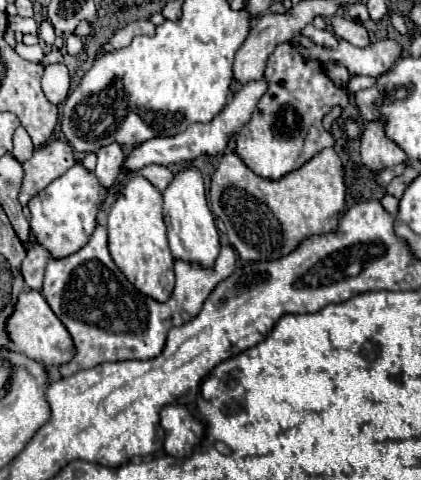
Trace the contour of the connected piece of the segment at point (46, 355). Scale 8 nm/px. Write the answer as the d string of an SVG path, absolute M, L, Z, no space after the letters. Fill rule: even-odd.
M24 290L18 296L18 306L16 306L14 314L10 316L8 330L10 330L10 340L14 342L16 350L26 354L32 360L44 364L44 366L68 364L74 358L74 354L76 354L76 348L74 348L70 332L56 318L56 314L48 306L46 298L38 290Z

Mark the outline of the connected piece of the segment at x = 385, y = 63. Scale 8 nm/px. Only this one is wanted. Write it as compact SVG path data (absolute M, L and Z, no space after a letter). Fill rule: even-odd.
M298 34L290 40L290 44L306 60L314 60L320 64L334 62L348 68L350 74L360 74L360 76L382 76L402 56L402 46L396 40L380 40L366 48L358 48L346 40L338 40L336 48L326 48Z

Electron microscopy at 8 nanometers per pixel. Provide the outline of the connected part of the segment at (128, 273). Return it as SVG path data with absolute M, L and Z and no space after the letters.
M142 176L130 178L126 188L122 190L120 198L108 212L108 246L114 264L120 268L120 272L134 284L136 290L140 290L144 296L154 298L158 302L166 302L172 296L174 290L174 256L168 248L166 240L166 226L162 220L162 194L146 182Z

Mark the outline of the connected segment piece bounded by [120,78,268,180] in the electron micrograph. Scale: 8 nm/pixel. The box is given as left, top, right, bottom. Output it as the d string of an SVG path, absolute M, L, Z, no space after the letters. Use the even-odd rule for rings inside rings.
M260 78L260 80L252 80L252 82L246 82L236 94L230 96L230 100L226 102L226 106L222 108L220 114L216 114L212 118L212 122L208 124L190 124L184 132L176 134L176 136L170 136L170 138L152 138L150 142L144 142L142 146L136 146L128 160L124 162L124 170L120 174L120 180L124 180L124 174L126 170L140 170L148 164L162 164L162 166L170 166L170 164L180 164L180 162L192 162L194 158L198 156L218 156L226 150L228 146L228 140L234 138L242 126L250 120L258 100L264 96L264 92L268 90L268 80L266 78Z

